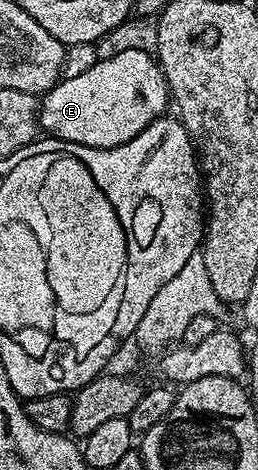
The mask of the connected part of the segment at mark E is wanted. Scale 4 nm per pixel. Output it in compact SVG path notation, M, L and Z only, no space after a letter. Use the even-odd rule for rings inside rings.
M128 49L119 53L103 56L95 65L88 67L84 75L76 75L76 79L62 77L41 98L38 107L39 126L49 136L58 137L68 143L80 143L84 147L111 149L128 143L128 139L136 139L144 127L148 127L156 118L167 112L168 90L166 76L157 60L144 50Z

